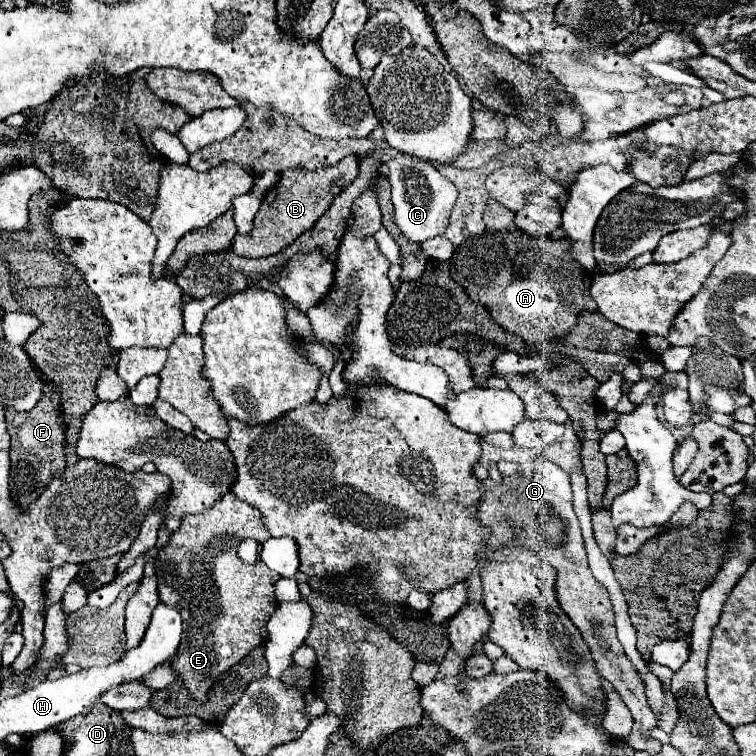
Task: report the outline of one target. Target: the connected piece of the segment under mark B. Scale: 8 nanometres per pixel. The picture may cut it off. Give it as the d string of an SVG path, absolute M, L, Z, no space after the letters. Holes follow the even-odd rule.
M346 157L334 167L322 167L316 171L308 169L288 169L280 175L280 183L270 189L254 217L254 227L246 235L236 235L232 249L240 257L270 257L274 253L280 253L280 249L286 249L290 243L294 243L304 231L312 229L314 223L326 213L326 209L332 205L334 197L344 191L348 183L352 183L358 175L358 157ZM338 179L344 181L344 185L338 185Z

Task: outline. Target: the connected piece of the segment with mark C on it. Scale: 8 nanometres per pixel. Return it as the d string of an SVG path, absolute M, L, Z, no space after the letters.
M400 157L384 163L384 173L392 185L392 203L394 203L394 223L400 233L412 243L424 243L446 231L448 217L452 213L458 189L438 173L430 163L424 163L414 157Z

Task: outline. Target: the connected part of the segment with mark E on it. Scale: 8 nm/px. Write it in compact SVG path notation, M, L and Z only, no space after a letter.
M226 493L212 509L184 517L180 529L170 535L168 545L160 549L156 559L160 601L178 609L184 623L182 641L170 665L198 703L206 703L218 675L264 643L266 625L278 607L274 597L278 573L262 561L246 565L236 555L238 545L248 537L264 543L270 533L258 509L242 503L234 493Z

